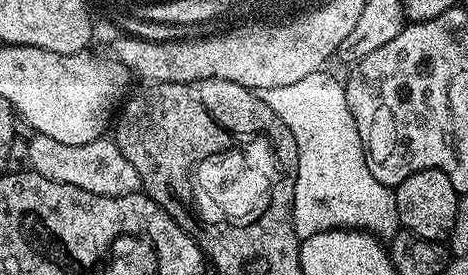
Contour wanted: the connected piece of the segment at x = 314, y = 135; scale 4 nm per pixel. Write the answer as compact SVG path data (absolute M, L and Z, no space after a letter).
M325 71L307 75L299 83L287 87L271 87L256 90L262 106L269 109L285 124L284 132L291 138L291 144L297 149L297 178L293 188L293 230L298 238L326 233L329 229L359 229L378 231L385 225L385 213L396 214L394 190L379 183L367 167L365 148L359 139L355 119L347 107L345 87L340 80L328 77Z

